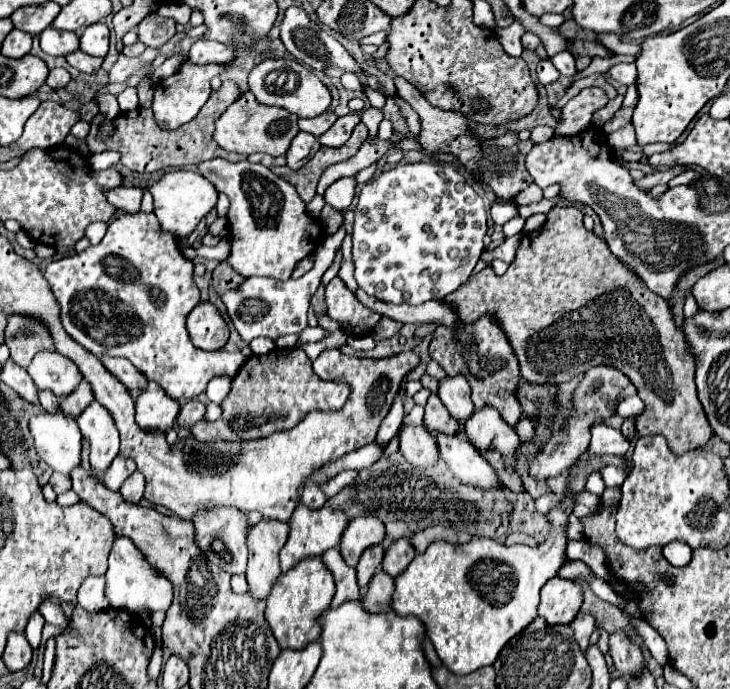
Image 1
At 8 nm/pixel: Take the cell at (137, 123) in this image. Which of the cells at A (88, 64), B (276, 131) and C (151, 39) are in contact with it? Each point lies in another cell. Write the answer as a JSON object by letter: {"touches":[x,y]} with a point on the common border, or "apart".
{"A":"apart","B":{"touches":[214,131]},"C":"apart"}

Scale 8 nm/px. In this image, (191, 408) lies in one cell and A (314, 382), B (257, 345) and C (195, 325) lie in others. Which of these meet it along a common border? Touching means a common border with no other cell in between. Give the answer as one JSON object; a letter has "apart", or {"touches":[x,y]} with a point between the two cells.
{"A":{"touches":[196,424]},"B":"apart","C":"apart"}

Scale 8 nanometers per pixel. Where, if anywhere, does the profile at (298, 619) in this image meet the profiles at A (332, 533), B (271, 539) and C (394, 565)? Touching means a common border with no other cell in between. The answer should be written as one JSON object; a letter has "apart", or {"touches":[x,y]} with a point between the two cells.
{"A":{"touches":[300,562]},"B":{"touches":[273,586]},"C":"apart"}

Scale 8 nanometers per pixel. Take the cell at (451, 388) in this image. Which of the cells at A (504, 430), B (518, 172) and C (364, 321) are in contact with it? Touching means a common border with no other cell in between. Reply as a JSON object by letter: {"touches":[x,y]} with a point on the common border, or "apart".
{"A":{"touches":[466,421]},"B":"apart","C":"apart"}

